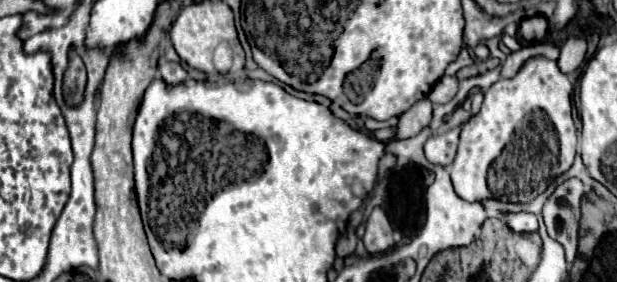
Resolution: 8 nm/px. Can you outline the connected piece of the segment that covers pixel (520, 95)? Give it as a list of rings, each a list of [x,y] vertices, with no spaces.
[[[541,56],[527,60],[515,78],[501,78],[499,82],[495,82],[485,92],[481,110],[471,116],[471,120],[461,130],[459,152],[449,170],[455,192],[467,202],[481,202],[485,198],[495,198],[503,202],[529,202],[537,194],[541,194],[559,174],[567,172],[573,164],[577,144],[575,124],[571,116],[571,92],[573,84],[559,70],[557,62]]]

